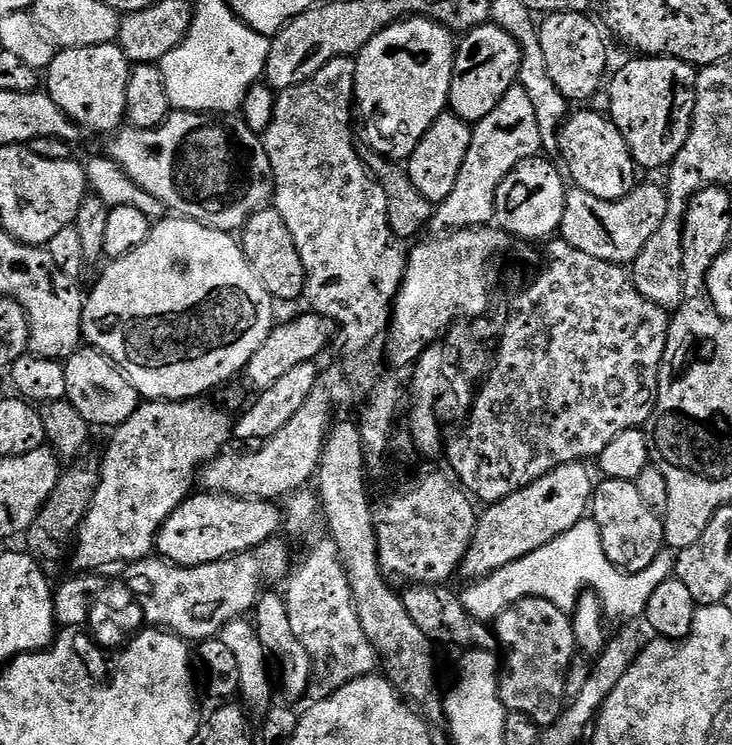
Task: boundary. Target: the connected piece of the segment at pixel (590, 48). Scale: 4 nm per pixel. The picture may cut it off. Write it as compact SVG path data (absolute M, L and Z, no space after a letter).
M549 12L543 17L544 24L542 20L539 25L543 57L546 58L550 78L569 102L590 99L599 90L600 83L602 88L609 71L605 33L601 25L597 21L596 25L590 17L583 12Z

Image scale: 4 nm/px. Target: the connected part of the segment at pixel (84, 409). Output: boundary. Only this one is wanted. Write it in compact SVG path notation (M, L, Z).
M95 350L87 351L81 351L71 357L70 363L76 369L72 369L71 366L65 367L68 387L66 400L72 404L74 410L78 410L88 425L101 424L102 427L108 428L107 430L114 430L122 422L126 422L126 418L130 418L130 414L134 414L134 410L140 407L142 397L107 356Z

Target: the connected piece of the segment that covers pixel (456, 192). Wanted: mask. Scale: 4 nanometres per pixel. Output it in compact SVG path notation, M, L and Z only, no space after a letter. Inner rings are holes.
M514 86L504 95L502 102L498 102L498 106L494 106L494 110L490 110L490 114L486 114L486 118L475 121L470 150L466 154L466 162L458 174L458 182L454 186L450 198L443 200L433 211L431 227L433 229L441 228L439 231L447 234L461 228L476 229L481 225L487 225L493 219L494 204L491 199L480 200L483 198L484 192L488 192L488 194L495 193L497 186L504 181L506 174L510 170L514 170L514 166L518 166L518 162L528 160L540 151L538 121L535 118L533 103L530 102L530 97L526 94L526 90L521 88L521 86Z

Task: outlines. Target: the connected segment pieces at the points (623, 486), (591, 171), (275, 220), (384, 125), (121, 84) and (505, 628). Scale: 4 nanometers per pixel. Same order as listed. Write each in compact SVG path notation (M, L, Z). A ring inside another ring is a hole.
M604 478L604 481L595 485L591 496L590 518L598 526L598 534L602 538L602 550L606 558L610 558L613 566L622 572L641 572L658 558L658 554L665 551L664 521L646 502L642 502L642 494L638 494L638 486L631 480L613 480Z
M590 110L571 113L558 133L559 157L563 159L571 183L603 201L620 200L633 191L638 169L616 124Z
M265 206L259 212L255 212L244 225L238 243L244 249L244 256L254 270L258 282L262 282L264 289L272 295L273 301L296 300L304 296L306 277L302 258L296 249L296 239L290 234L278 209Z
M413 16L406 20L400 20L397 24L391 24L386 30L382 30L374 38L370 38L370 42L366 42L364 47L360 49L355 57L356 61L356 91L354 93L354 104L358 109L358 116L364 119L364 132L368 135L368 144L371 150L377 156L387 156L389 160L397 162L407 161L412 152L418 146L418 142L426 134L426 130L430 130L430 126L438 117L448 108L448 95L450 94L450 86L452 85L452 64L456 61L457 41L454 39L453 33L443 28L441 24L434 20L426 20L422 16Z
M119 43L60 48L48 63L46 95L81 129L115 133L126 120L126 86L130 62Z
M528 596L510 606L494 620L494 631L499 647L504 648L502 656L502 675L499 677L500 700L509 713L526 715L541 726L553 724L562 715L566 707L564 691L566 674L570 669L571 659L578 653L572 617L563 612L554 602L546 598Z

